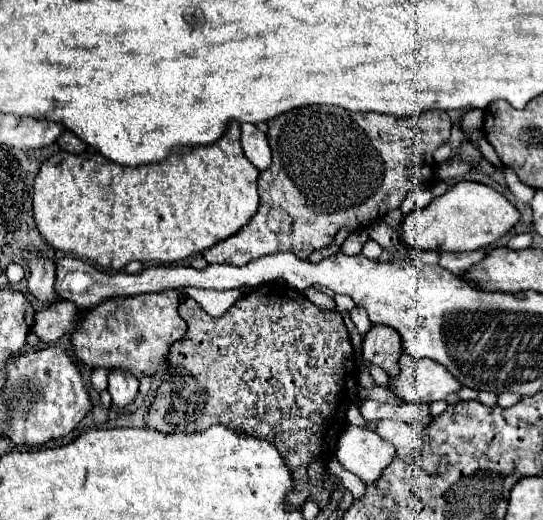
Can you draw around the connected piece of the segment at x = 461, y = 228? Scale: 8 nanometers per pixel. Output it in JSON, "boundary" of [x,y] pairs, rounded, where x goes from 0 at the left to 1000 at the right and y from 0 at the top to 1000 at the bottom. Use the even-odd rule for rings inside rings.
{"boundary":[[[843,350],[785,400],[759,408],[740,427],[740,462],[759,477],[858,485],[891,481],[932,454],[958,423],[958,408],[910,362],[880,350]]]}

